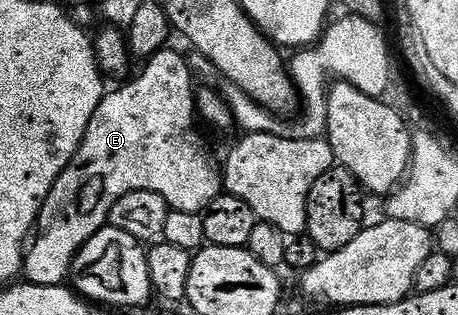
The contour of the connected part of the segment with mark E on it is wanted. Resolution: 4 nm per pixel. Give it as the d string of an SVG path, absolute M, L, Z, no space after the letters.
M165 46L159 48L158 51L155 51L154 54L147 57L147 60L143 64L145 64L145 66L136 78L114 90L109 89L99 100L98 106L95 107L94 113L91 114L90 120L87 122L86 130L83 131L82 138L79 140L78 148L76 148L74 154L71 156L70 162L59 172L58 178L51 184L50 190L47 191L46 198L43 200L43 204L39 208L39 214L36 217L31 242L21 261L21 275L27 283L34 285L63 283L69 277L72 260L81 245L84 241L90 239L94 233L101 231L101 228L107 221L110 206L112 206L113 202L117 201L122 194L126 194L132 189L153 190L154 193L162 194L169 209L190 210L191 212L199 213L221 193L221 171L217 163L215 166L211 156L208 155L203 138L194 128L194 122L196 123L196 90L195 87L192 88L192 74L185 58L178 51L172 49L172 46Z

